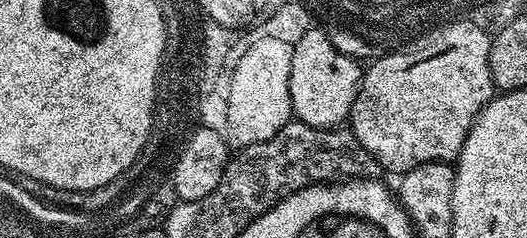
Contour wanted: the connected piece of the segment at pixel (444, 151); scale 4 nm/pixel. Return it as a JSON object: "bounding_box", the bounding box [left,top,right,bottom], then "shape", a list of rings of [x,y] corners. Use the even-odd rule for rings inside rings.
{"bounding_box":[351,26,495,175],"shape":[[[456,26],[438,35],[436,40],[424,45],[420,51],[409,47],[404,51],[388,53],[386,57],[376,58],[370,64],[373,66],[362,72],[361,86],[357,88],[351,114],[351,130],[375,157],[382,170],[390,169],[394,175],[400,175],[423,163],[456,162],[475,119],[495,96],[491,67],[486,63],[490,46],[486,39],[484,41],[486,37],[483,30]]]}

